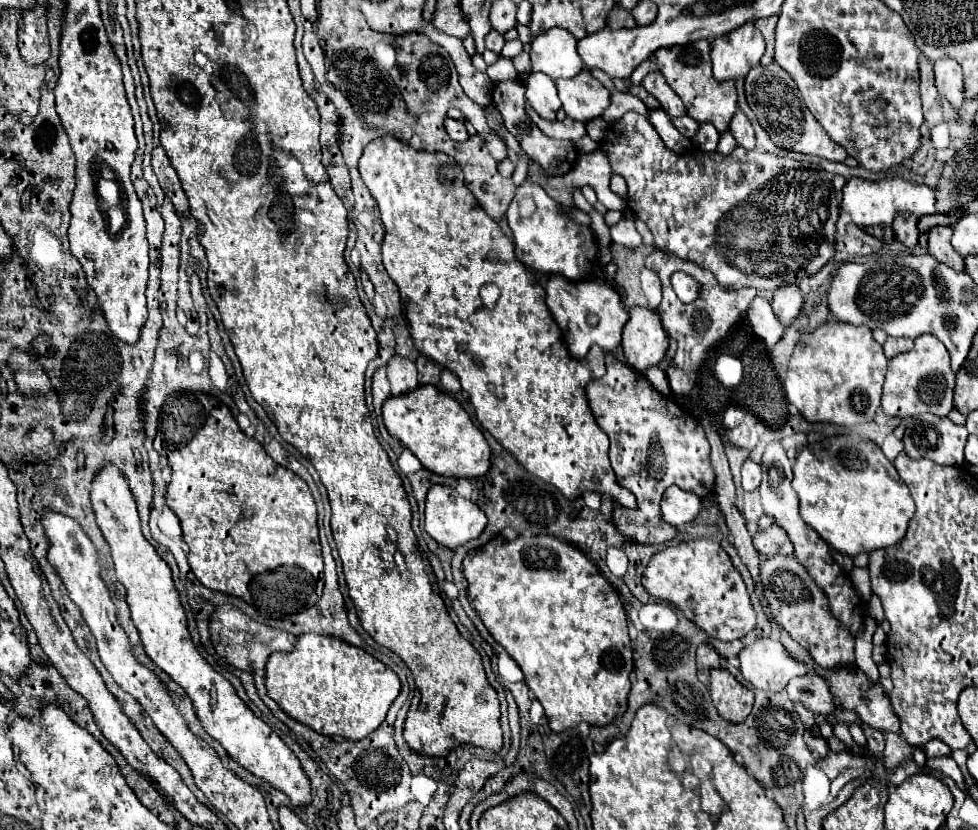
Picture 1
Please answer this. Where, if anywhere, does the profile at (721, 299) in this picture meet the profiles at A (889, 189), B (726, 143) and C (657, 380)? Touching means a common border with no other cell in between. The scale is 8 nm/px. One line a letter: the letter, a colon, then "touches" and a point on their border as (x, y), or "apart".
A: apart
B: apart
C: touches (668, 383)

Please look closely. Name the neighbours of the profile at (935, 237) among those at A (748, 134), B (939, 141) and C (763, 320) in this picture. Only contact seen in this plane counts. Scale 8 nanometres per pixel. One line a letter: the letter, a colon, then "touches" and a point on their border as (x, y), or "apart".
A: apart
B: apart
C: apart

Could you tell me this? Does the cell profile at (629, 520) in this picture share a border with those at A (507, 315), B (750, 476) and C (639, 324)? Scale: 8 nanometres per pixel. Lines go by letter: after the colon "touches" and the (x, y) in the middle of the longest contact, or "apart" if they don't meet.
A: touches (608, 454)
B: apart
C: touches (632, 367)

